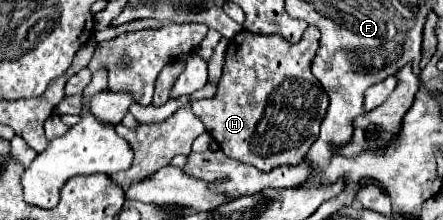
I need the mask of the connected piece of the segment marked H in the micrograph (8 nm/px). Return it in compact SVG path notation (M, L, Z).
M308 26L302 38L294 44L280 36L252 34L246 30L242 30L240 34L236 34L236 38L230 40L216 96L192 104L192 112L204 122L206 132L218 142L224 154L234 160L252 164L254 168L264 172L272 170L274 166L296 164L306 156L312 142L318 138L320 122L324 120L328 110L328 94L310 72L318 42L320 30L316 30L316 26Z

